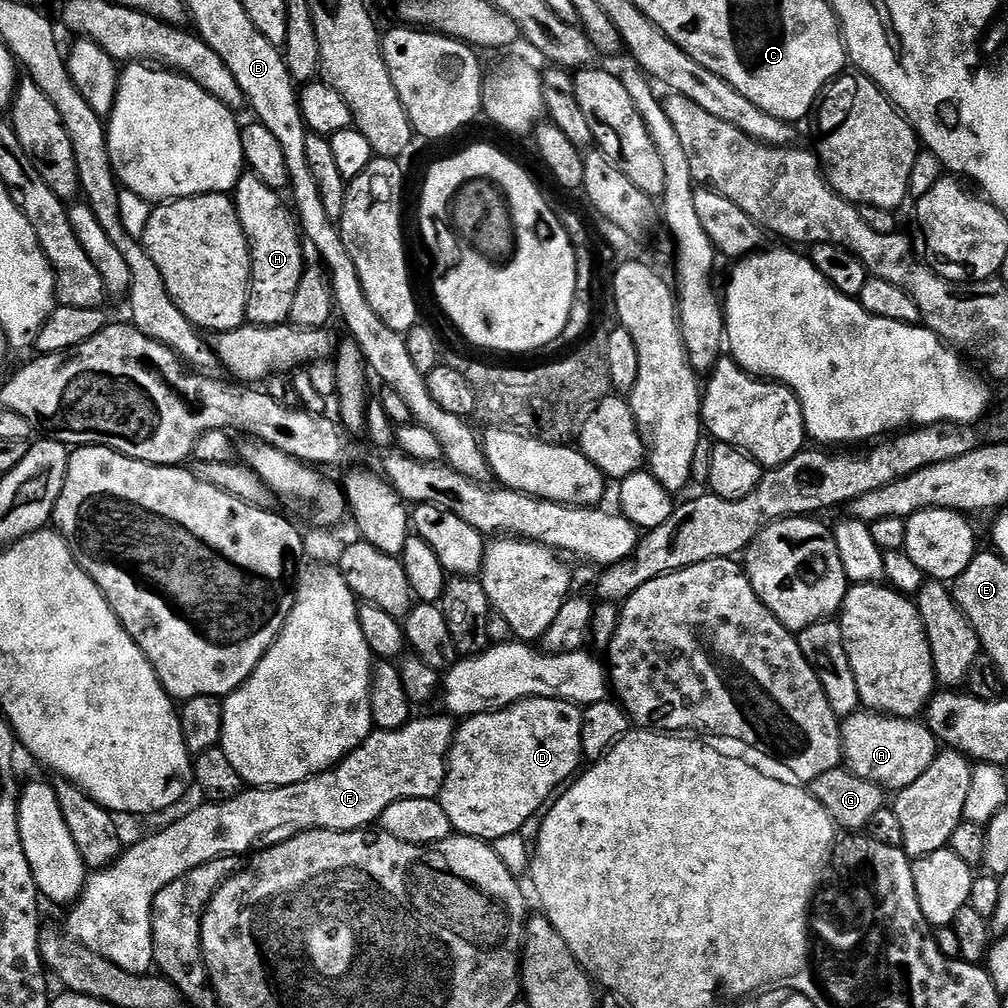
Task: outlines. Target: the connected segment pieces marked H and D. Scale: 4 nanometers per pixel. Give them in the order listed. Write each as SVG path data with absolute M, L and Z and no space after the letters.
M245 174L241 176L239 182L236 183L234 189L234 203L236 205L236 213L238 218L242 222L242 230L246 234L248 239L248 249L252 255L252 287L248 294L248 301L246 302L246 314L248 315L247 323L248 324L258 324L261 328L269 328L275 324L283 324L285 321L291 317L292 311L294 310L294 294L298 291L298 282L302 282L302 274L304 273L306 267L306 261L304 261L304 248L300 245L302 243L302 233L301 229L298 227L297 221L294 219L294 212L291 207L287 204L284 205L284 200L277 189L266 186L261 182L259 178L251 174Z
M531 696L529 700L519 700L499 712L483 712L467 717L452 737L448 773L438 797L453 829L461 836L475 836L478 840L489 842L520 832L523 824L553 799L557 789L567 785L577 775L581 767L579 764L582 764L580 735L583 717L583 711L572 701L545 696Z

